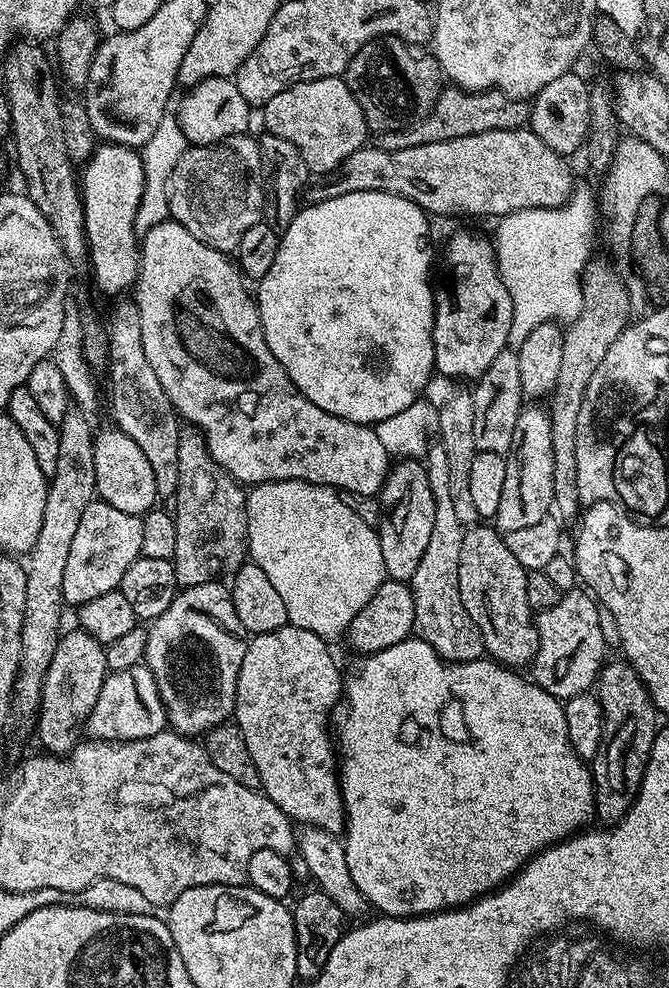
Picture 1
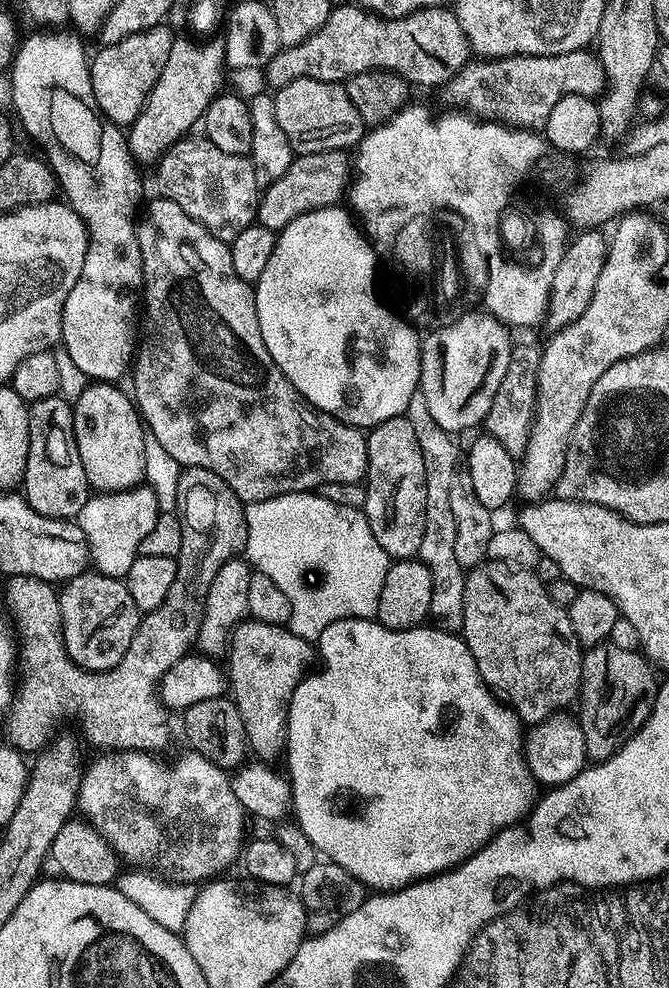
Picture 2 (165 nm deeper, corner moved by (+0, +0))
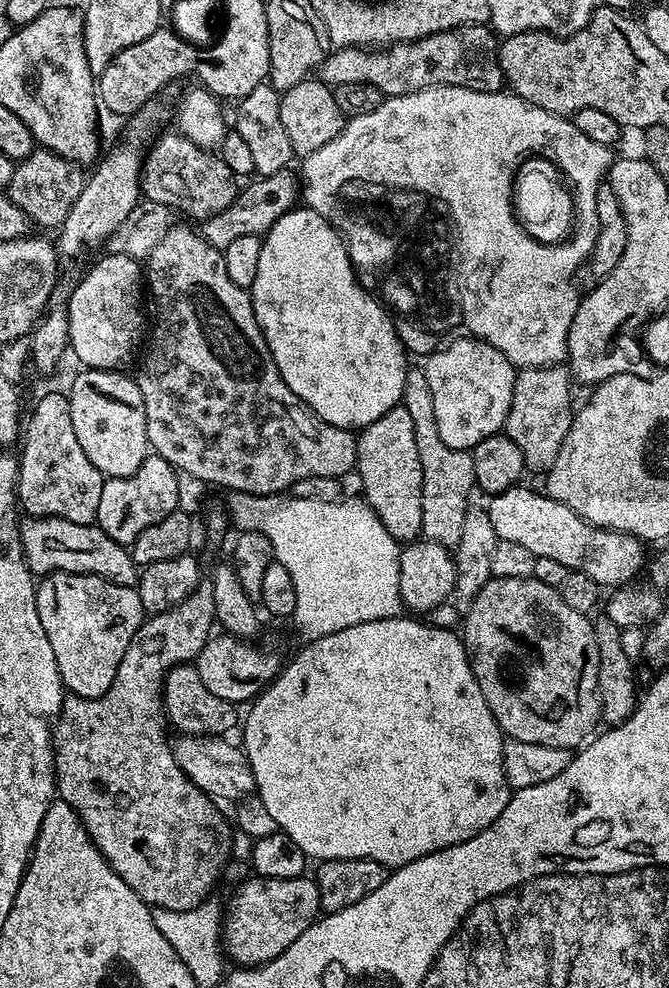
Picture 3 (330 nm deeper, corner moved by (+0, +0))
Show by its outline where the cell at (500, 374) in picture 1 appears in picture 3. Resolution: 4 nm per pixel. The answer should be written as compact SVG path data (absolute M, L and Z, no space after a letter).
M545 366L543 368L522 368L517 371L514 394L510 398L510 410L506 414L502 432L522 450L525 469L529 473L548 473L562 450L562 442L572 425L574 404L568 386L570 372L564 366Z

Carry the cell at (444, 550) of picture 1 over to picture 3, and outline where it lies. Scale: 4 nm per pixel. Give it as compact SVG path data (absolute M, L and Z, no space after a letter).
M409 367L404 383L402 406L414 421L414 442L418 442L418 462L422 462L422 526L423 539L438 542L449 550L455 549L462 538L462 518L470 504L468 491L473 491L474 462L471 451L451 448L438 434L434 422L434 398L430 395L430 382L426 382L423 367Z

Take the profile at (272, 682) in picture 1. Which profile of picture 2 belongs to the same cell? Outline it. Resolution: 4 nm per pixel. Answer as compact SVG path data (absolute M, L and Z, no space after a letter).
M248 618L232 631L226 653L226 684L242 718L249 749L257 752L261 761L272 762L279 752L281 755L285 751L288 703L296 687L313 667L312 656L314 660L313 645L284 626Z

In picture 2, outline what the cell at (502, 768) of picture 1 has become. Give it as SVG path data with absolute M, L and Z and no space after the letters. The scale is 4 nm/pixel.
M375 618L371 620L339 620L338 622L330 622L330 626L326 626L326 630L322 630L318 641L318 656L319 659L320 656L324 659L324 669L321 672L313 671L311 674L305 675L299 686L294 690L294 694L288 703L288 735L286 737L288 771L286 771L286 776L292 785L292 810L294 816L296 814L294 820L317 850L323 855L325 852L328 855L325 857L331 863L342 866L342 870L346 870L354 878L361 880L365 889L375 890L377 893L395 892L397 888L405 888L407 884L415 884L417 880L426 880L430 876L439 876L441 872L448 872L451 868L457 868L461 862L469 860L475 852L486 847L503 828L510 828L513 824L521 823L528 813L532 811L538 799L538 785L535 778L532 777L532 771L528 769L527 761L524 760L524 737L526 732L522 727L522 721L515 711L501 702L496 693L484 683L484 679L478 674L478 666L470 654L468 644L457 633L444 632L441 628L435 626L417 626L399 632L393 628L382 626L379 620Z

